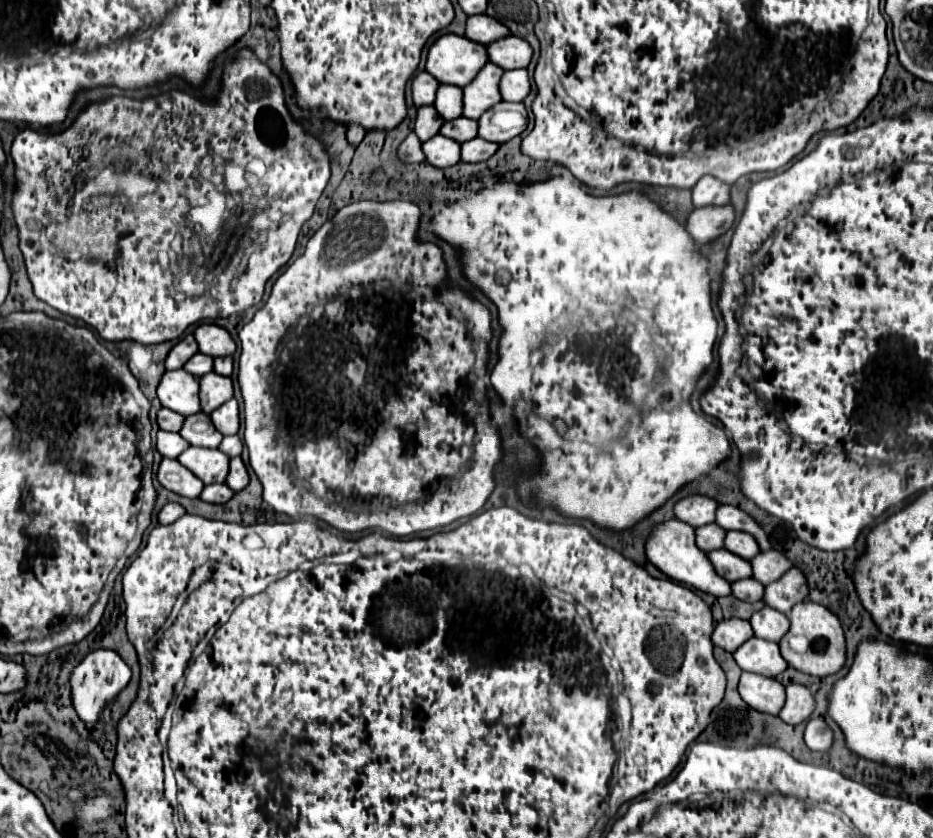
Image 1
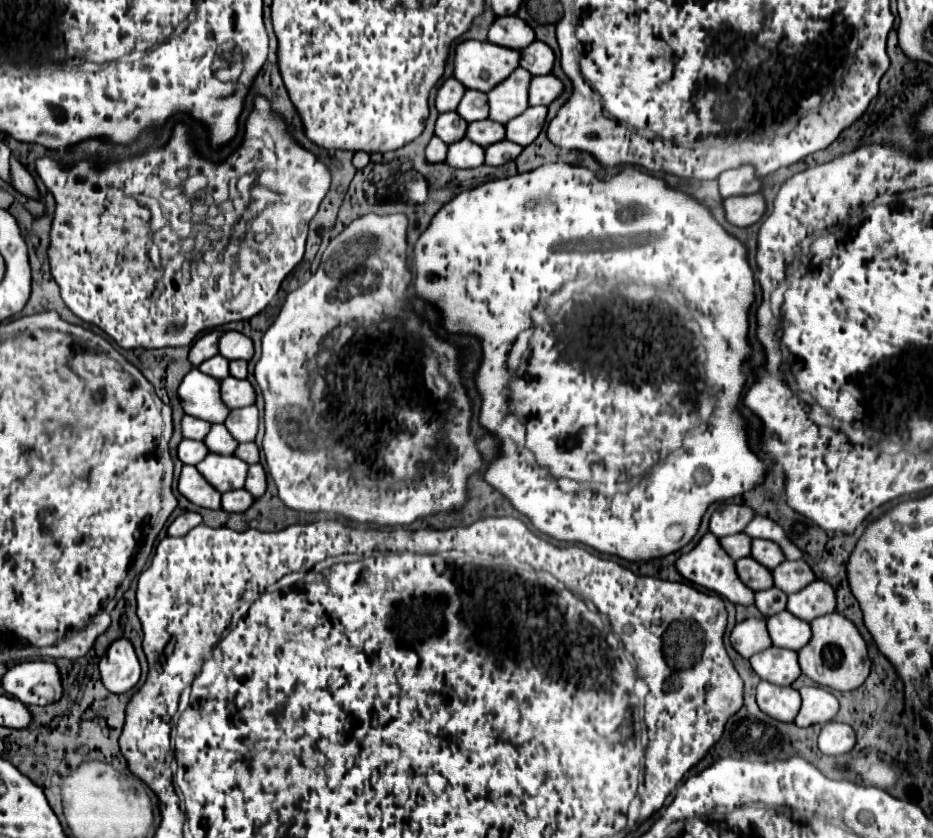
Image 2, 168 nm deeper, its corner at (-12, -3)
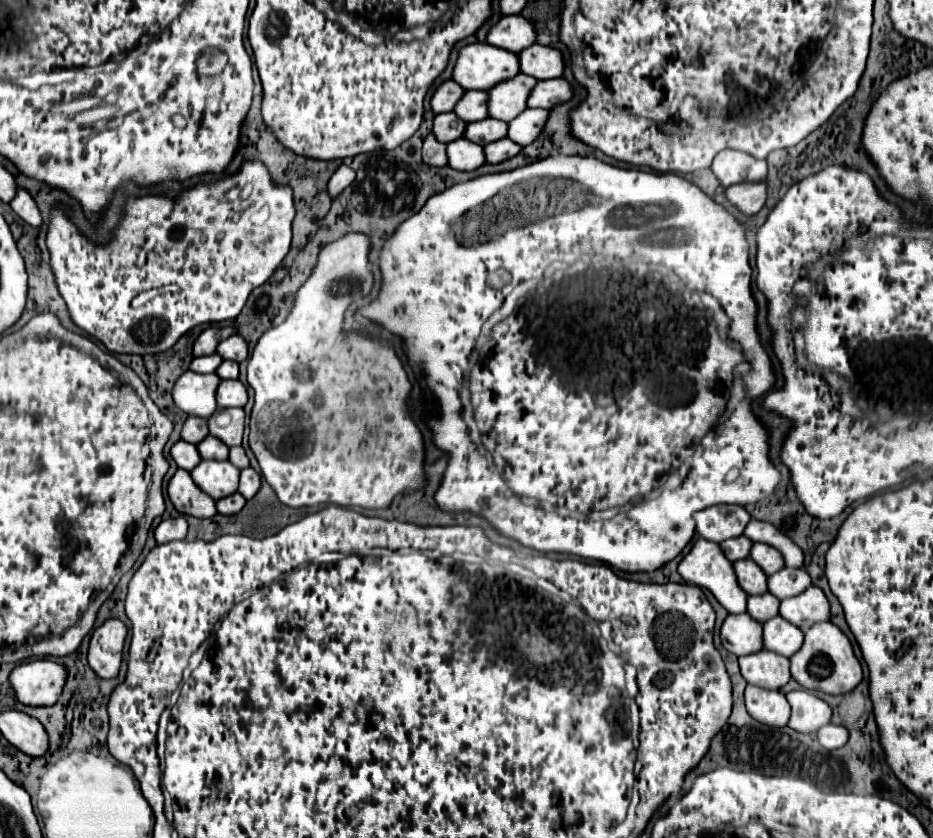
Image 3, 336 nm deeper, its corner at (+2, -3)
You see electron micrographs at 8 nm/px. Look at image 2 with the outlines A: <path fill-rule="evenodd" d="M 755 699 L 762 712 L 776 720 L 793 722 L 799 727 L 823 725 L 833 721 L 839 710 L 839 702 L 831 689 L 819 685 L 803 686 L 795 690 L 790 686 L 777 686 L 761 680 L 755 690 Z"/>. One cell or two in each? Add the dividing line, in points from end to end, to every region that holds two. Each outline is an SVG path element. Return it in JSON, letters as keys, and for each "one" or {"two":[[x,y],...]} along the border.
{"A":{"two":[[799,690],[800,706],[794,720]]}}

